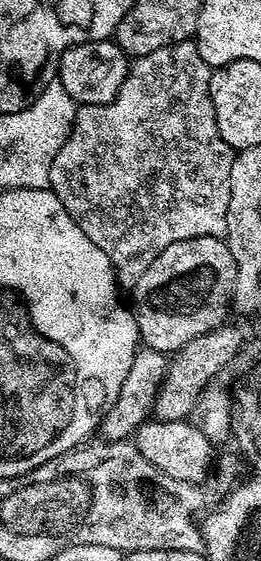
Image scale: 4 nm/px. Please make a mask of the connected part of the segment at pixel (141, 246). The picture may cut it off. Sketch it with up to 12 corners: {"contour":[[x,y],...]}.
{"contour":[[193,40],[78,105],[49,188],[119,286],[226,235]]}

